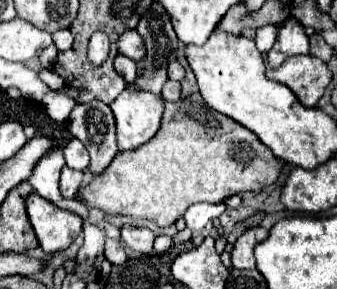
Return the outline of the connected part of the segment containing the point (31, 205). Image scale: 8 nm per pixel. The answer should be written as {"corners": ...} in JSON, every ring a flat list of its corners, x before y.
{"corners":[[38,194,26,198,26,212,44,252,60,252,82,232,82,218,76,212,58,208]]}

